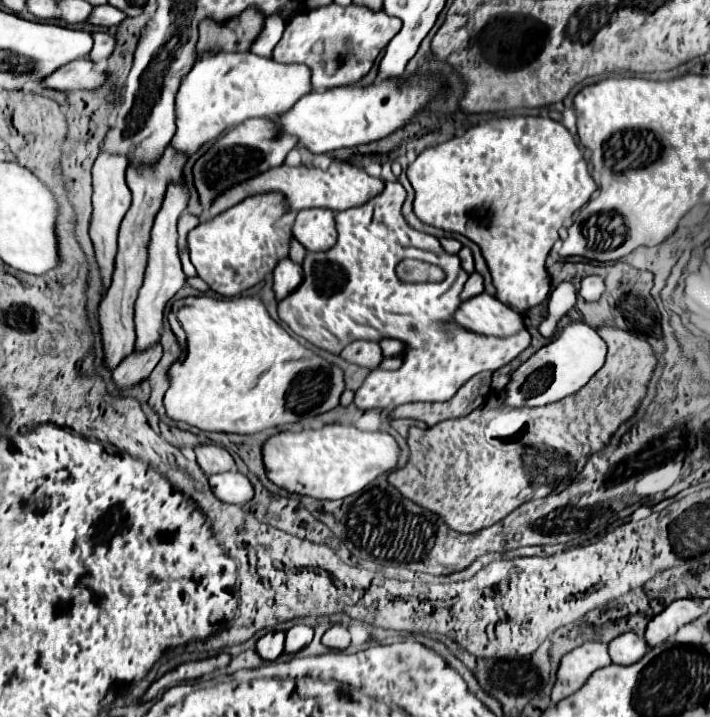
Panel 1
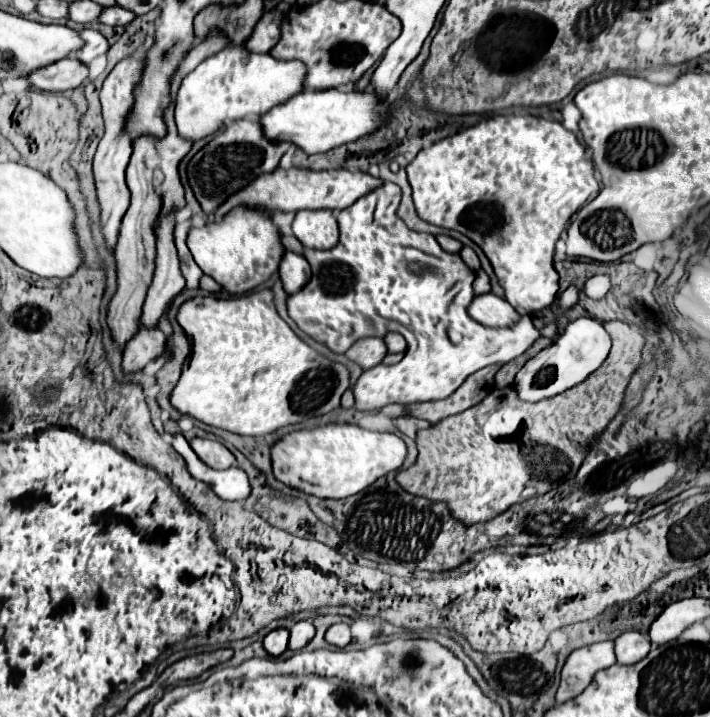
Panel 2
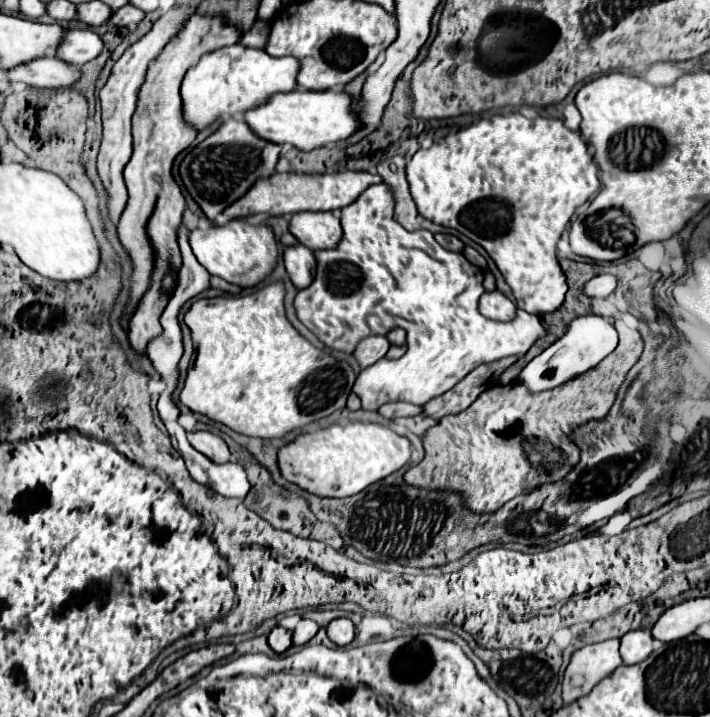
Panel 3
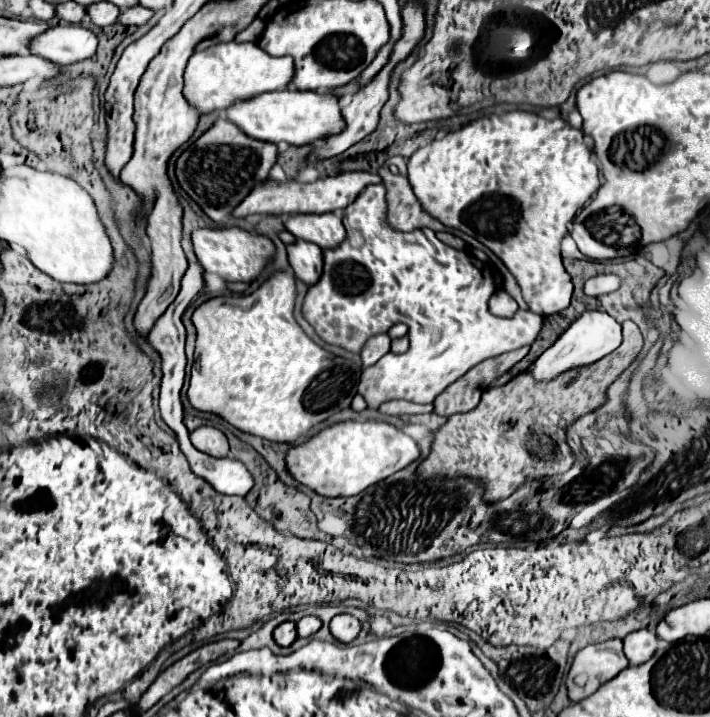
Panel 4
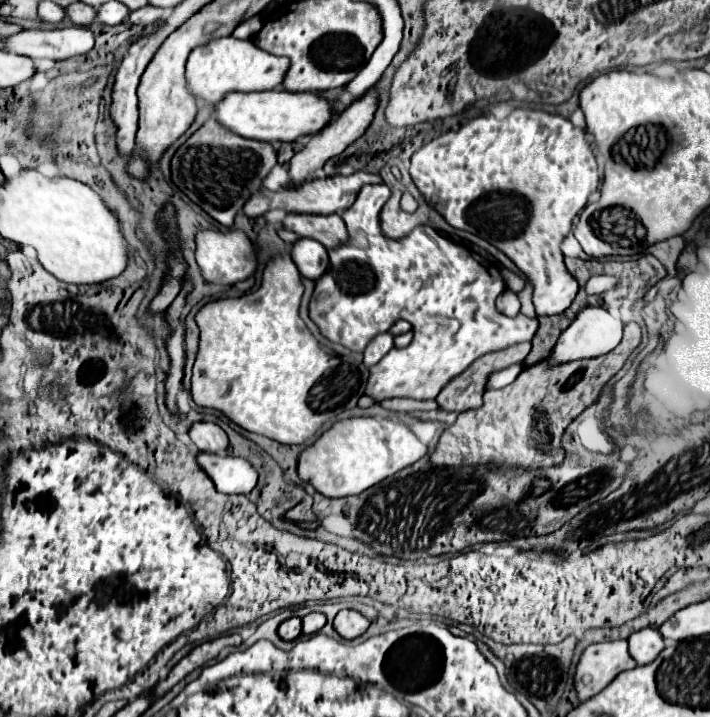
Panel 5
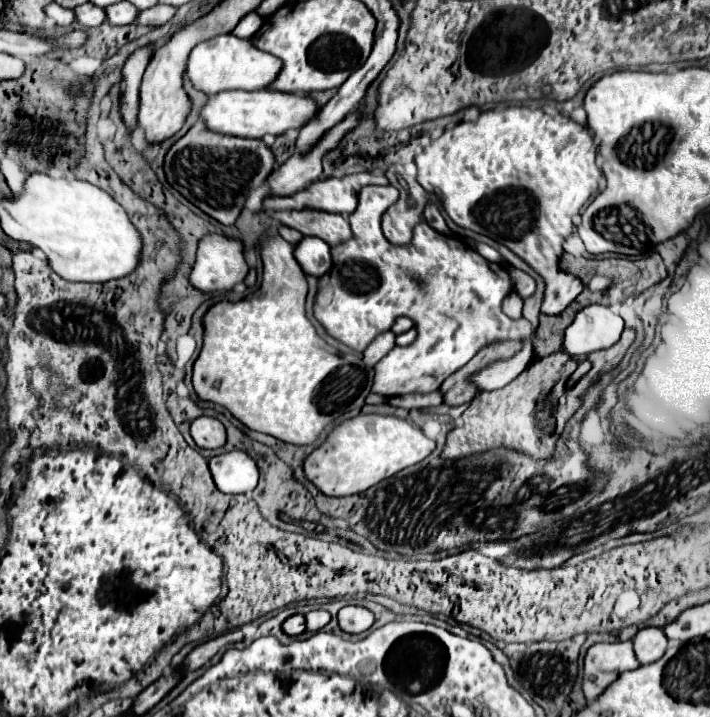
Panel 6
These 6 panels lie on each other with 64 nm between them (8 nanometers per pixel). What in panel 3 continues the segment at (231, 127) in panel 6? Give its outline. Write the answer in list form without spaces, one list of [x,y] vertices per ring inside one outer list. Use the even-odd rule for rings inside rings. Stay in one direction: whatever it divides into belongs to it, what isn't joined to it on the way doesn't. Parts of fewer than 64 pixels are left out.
[[[292,90],[288,94],[276,94],[272,96],[272,100],[268,100],[268,104],[258,106],[250,112],[244,114],[244,120],[248,122],[248,126],[264,140],[274,142],[274,144],[292,144],[300,150],[316,150],[322,148],[326,144],[336,144],[342,142],[346,138],[350,138],[354,132],[358,132],[362,128],[360,118],[356,116],[354,108],[354,98],[350,94],[346,94],[344,90],[322,90],[322,92],[302,92],[302,90]]]

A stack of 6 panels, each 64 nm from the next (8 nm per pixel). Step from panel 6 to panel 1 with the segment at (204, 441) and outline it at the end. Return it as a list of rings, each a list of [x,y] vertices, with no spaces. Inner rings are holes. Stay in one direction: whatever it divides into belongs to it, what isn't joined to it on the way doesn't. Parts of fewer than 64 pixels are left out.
[[[202,444],[194,448],[196,452],[196,462],[202,468],[204,474],[220,474],[220,472],[228,472],[228,470],[236,470],[236,464],[232,460],[232,456],[216,444]]]

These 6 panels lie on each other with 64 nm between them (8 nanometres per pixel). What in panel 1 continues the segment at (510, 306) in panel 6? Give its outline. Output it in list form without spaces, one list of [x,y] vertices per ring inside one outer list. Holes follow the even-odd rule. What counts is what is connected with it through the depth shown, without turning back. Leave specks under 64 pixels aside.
[[[486,292],[462,302],[456,316],[452,316],[452,324],[460,324],[460,328],[470,328],[470,332],[484,336],[512,336],[524,326],[516,310]]]

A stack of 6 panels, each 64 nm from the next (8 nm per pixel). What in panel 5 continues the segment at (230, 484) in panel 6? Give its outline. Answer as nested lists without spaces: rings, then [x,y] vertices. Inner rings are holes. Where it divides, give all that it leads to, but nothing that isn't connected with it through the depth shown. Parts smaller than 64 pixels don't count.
[[[188,448],[196,456],[196,464],[208,474],[216,490],[222,494],[250,494],[256,486],[258,474],[244,458],[226,454],[204,454],[196,448]]]

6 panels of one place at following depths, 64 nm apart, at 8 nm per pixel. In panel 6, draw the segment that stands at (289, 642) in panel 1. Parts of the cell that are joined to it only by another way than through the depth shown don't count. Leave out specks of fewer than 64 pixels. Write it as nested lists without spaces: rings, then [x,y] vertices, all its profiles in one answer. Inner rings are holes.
[[[312,610],[306,614],[306,630],[318,632],[330,622],[330,614],[326,610]]]

